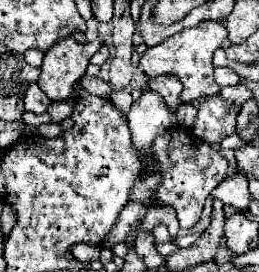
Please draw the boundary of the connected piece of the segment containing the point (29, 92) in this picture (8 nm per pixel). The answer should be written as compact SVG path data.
M32 83L26 89L26 95L24 95L24 107L26 107L26 111L42 115L42 113L46 113L48 105L50 105L50 99L44 95L44 91L36 83Z

